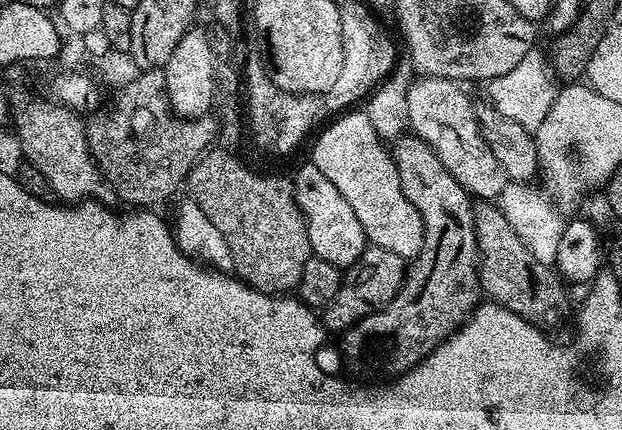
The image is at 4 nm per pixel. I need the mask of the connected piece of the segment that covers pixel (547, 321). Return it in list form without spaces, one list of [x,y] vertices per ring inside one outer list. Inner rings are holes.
[[[481,200],[474,205],[473,223],[475,224],[475,236],[477,237],[477,257],[479,259],[479,277],[481,279],[481,293],[490,302],[497,302],[503,308],[515,312],[515,316],[522,318],[527,324],[536,326],[539,330],[552,331],[552,326],[561,326],[565,322],[565,317],[569,314],[569,294],[566,283],[550,267],[544,266],[535,256],[531,256],[531,251],[527,249],[527,244],[519,240],[515,228],[511,228],[511,223],[507,216],[503,216],[500,205],[489,200]]]

